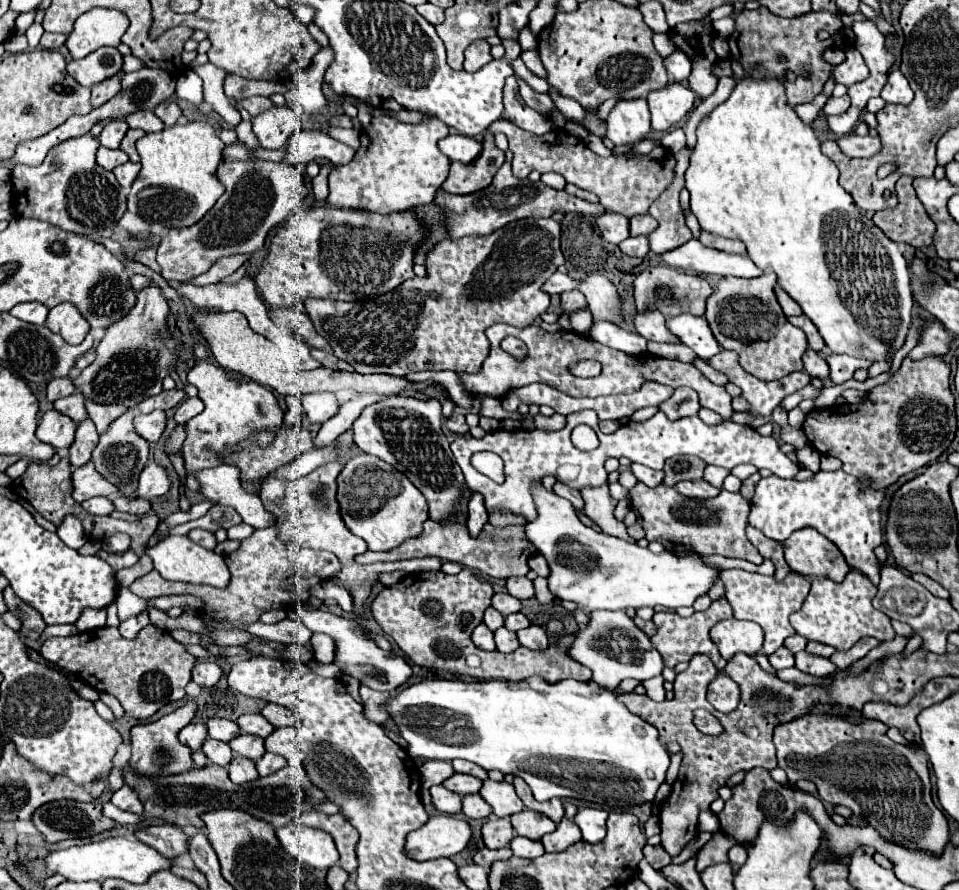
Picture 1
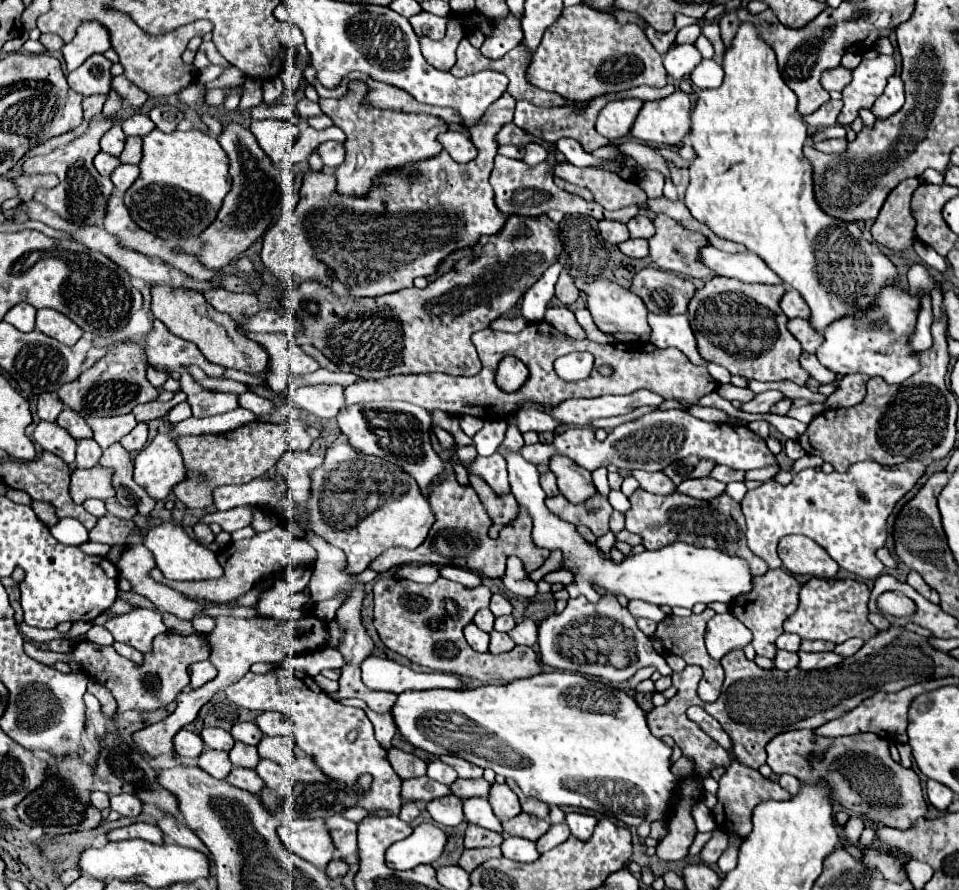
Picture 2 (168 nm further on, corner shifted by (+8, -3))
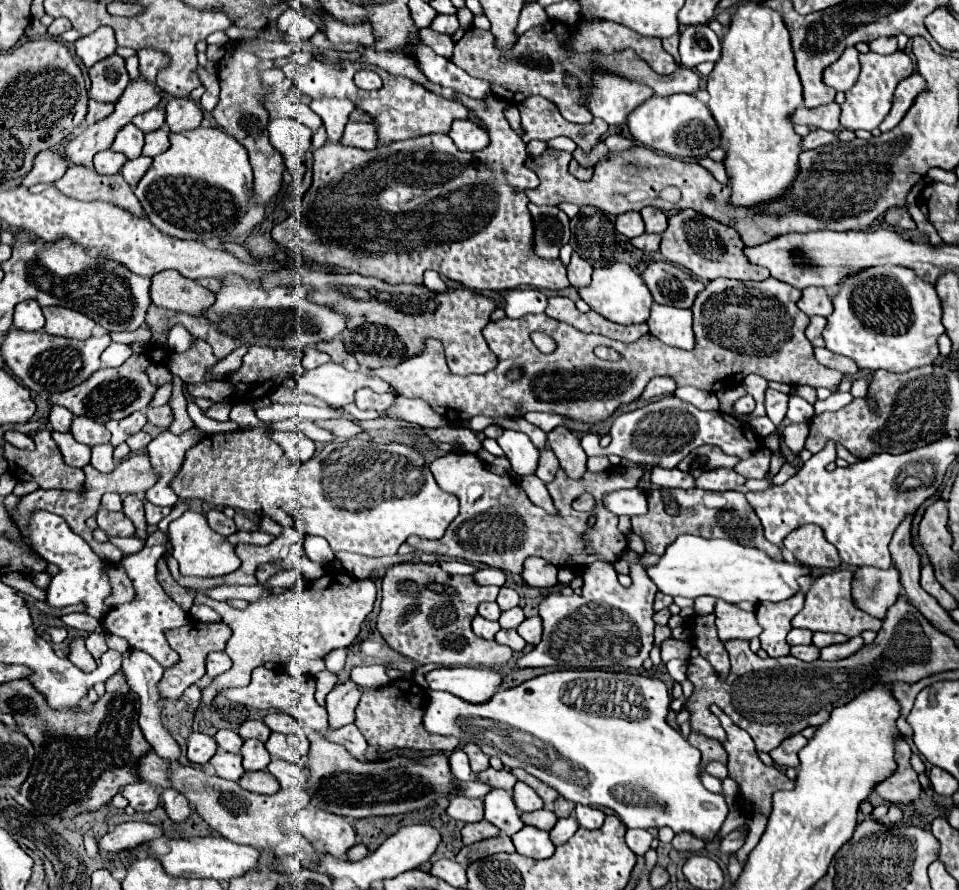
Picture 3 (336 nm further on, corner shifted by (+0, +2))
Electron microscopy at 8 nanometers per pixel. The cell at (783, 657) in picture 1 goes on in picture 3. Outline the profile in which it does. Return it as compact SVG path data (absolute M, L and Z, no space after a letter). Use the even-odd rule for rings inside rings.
M809 644L809 646L791 646L791 656L795 656L795 658L799 658L799 660L803 660L803 662L813 662L813 660L817 660L819 658L819 648L815 648L813 644Z

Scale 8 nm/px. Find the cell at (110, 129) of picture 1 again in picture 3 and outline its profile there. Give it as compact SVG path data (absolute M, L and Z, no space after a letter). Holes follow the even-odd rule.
M127 124L125 128L121 128L117 132L117 138L111 144L111 150L113 152L121 152L127 158L139 158L143 144L145 144L145 134L137 126Z

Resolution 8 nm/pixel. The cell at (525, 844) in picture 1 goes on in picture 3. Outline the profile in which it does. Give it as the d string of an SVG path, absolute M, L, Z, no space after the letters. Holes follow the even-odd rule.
M525 826L515 836L511 836L511 840L517 852L529 858L549 858L555 852L555 844L551 842L549 832L535 826Z

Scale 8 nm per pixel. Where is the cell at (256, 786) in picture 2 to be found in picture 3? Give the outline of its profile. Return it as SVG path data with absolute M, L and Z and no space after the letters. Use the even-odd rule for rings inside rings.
M263 770L263 772L245 772L239 780L239 784L255 794L275 794L279 790L279 782L275 780L275 776L271 776L271 772Z

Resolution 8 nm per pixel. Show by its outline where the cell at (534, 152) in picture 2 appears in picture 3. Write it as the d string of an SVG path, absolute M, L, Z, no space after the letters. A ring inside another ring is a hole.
M553 138L547 142L551 148L555 150L565 150L565 152L573 152L577 148L577 144L571 138Z

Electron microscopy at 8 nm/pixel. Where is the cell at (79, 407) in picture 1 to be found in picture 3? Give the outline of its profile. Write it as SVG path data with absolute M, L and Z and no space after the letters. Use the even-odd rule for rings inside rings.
M85 416L73 418L71 434L73 434L73 438L75 438L77 442L87 444L87 446L91 446L91 448L97 446L97 444L107 444L109 438L111 438L111 432L109 432L103 424L95 422L95 420L91 420L91 418L85 418Z

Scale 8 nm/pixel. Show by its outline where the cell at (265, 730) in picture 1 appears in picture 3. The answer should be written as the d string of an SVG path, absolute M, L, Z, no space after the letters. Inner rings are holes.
M247 720L247 722L243 722L241 728L239 728L239 736L241 736L243 740L247 740L247 738L257 738L257 740L261 740L261 742L267 742L269 734L271 734L271 730L269 730L261 720Z

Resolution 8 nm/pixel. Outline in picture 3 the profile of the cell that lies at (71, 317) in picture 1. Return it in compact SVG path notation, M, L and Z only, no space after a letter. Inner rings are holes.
M47 306L43 308L43 314L47 320L43 330L51 336L87 340L95 326L95 322L89 316L71 308L63 308L63 306Z

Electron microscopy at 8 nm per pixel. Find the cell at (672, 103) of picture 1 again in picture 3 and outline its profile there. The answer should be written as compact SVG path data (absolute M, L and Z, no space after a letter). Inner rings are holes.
M673 94L667 98L651 96L649 100L645 100L645 104L635 108L631 116L627 116L627 126L633 140L673 158L699 160L707 156L711 150L719 148L721 142L719 126L715 124L715 118L711 116L709 108L689 94Z

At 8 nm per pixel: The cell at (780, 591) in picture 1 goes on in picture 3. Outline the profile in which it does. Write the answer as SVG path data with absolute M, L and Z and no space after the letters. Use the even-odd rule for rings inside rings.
M799 592L785 602L763 602L757 606L757 622L763 626L763 632L759 636L761 648L771 658L781 658L789 654L789 644L785 636L791 630L791 618L803 608L803 598L805 594Z

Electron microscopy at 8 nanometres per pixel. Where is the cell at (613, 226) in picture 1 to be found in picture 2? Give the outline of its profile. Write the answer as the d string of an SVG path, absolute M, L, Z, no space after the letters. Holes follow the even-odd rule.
M599 221L599 233L607 243L615 243L615 245L629 239L627 225L619 221Z

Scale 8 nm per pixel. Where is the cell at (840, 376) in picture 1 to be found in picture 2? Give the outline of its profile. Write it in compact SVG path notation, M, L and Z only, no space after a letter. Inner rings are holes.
M885 287L877 305L861 315L845 317L831 323L823 335L825 341L817 351L821 365L831 369L837 377L849 373L865 373L869 377L881 375L887 383L901 383L919 371L919 363L913 357L913 349L907 347L907 339L917 323L919 303L899 287Z

